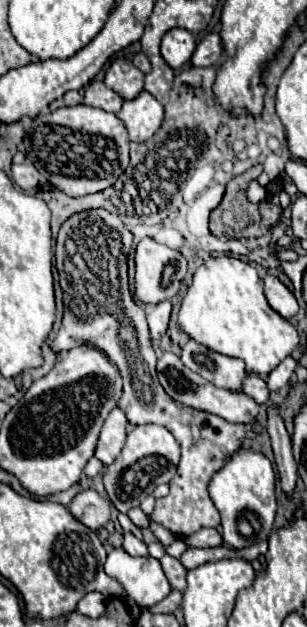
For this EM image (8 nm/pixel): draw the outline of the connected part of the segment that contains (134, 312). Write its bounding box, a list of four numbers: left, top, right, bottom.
[50,210,254,538]

